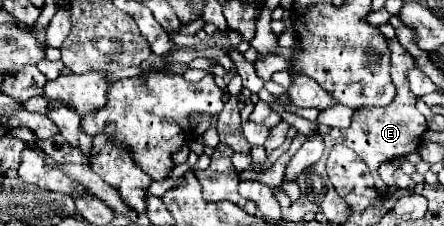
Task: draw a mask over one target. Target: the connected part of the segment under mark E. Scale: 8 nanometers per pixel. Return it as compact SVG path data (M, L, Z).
M389 40L389 50L391 50L391 78L397 84L395 100L385 108L359 108L359 110L355 110L353 122L349 128L343 128L343 130L331 128L331 132L323 136L327 150L333 148L335 144L343 144L343 146L349 146L351 150L355 150L359 154L359 158L369 164L369 170L375 176L377 184L383 184L381 178L377 176L379 164L417 150L421 144L421 136L427 130L425 116L417 110L417 106L415 106L417 98L411 92L409 80L407 80L407 72L411 68L415 68L415 60L397 40Z

